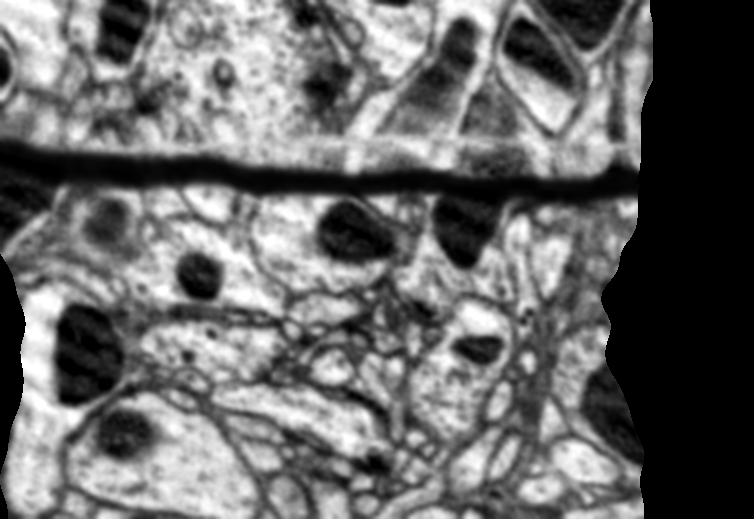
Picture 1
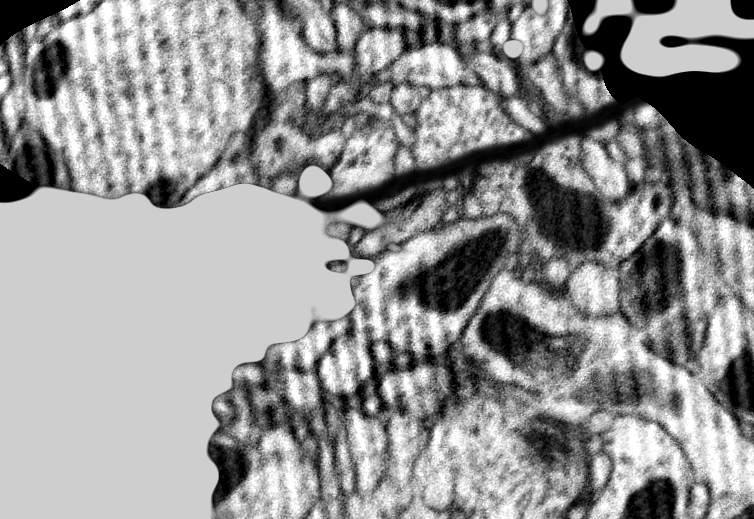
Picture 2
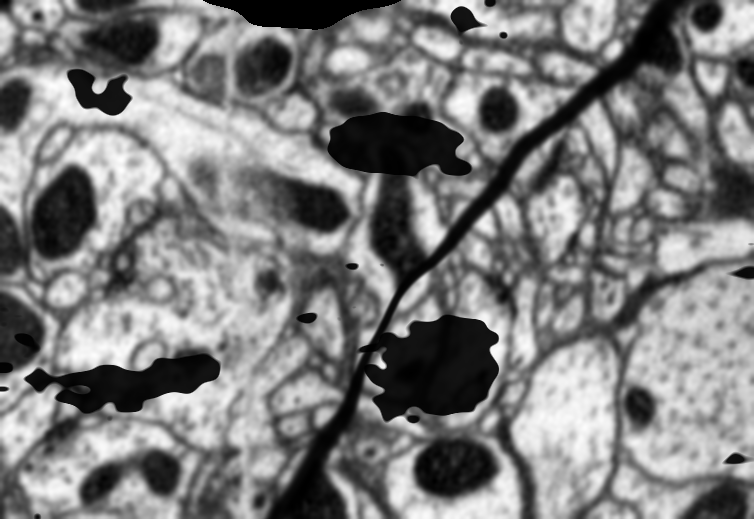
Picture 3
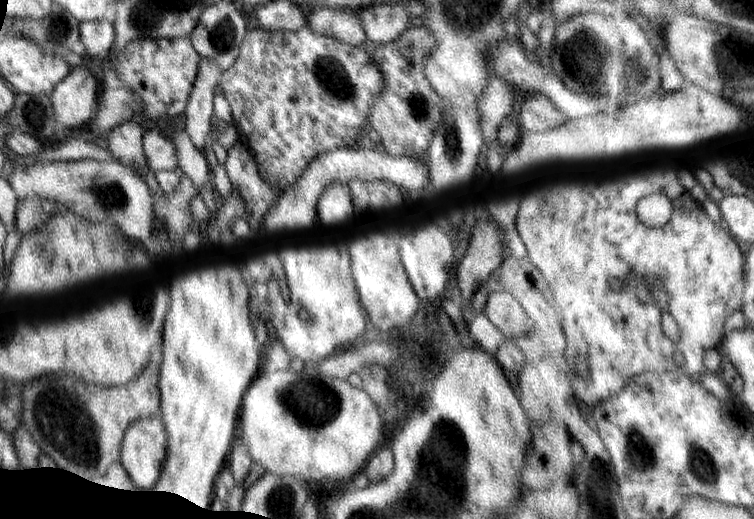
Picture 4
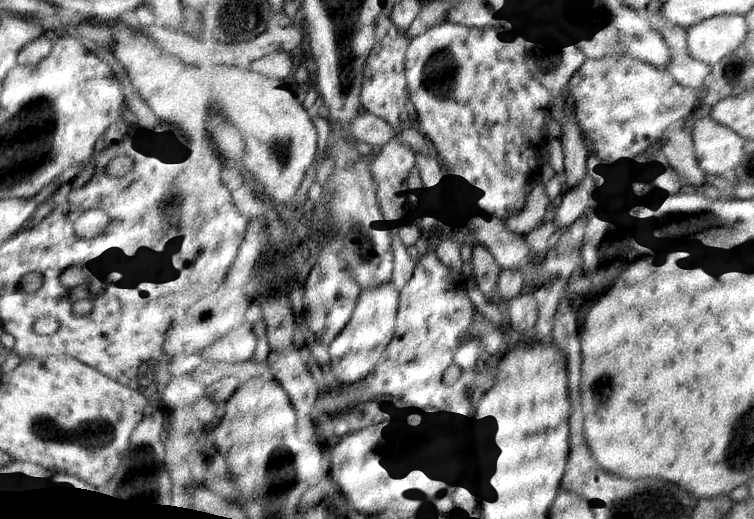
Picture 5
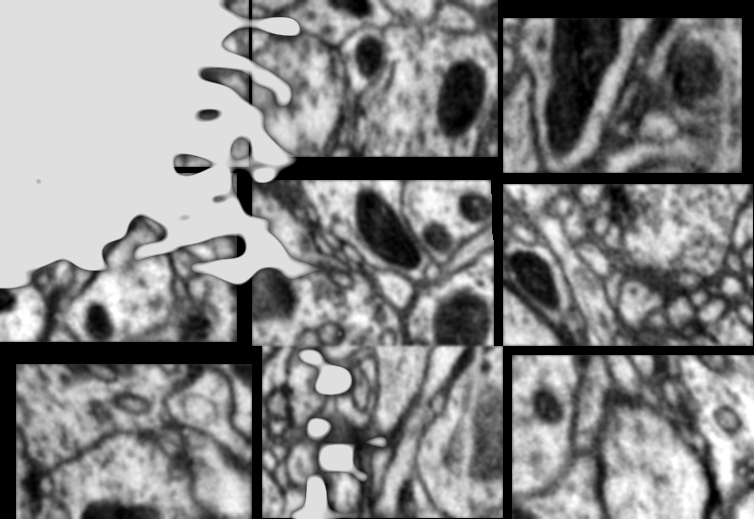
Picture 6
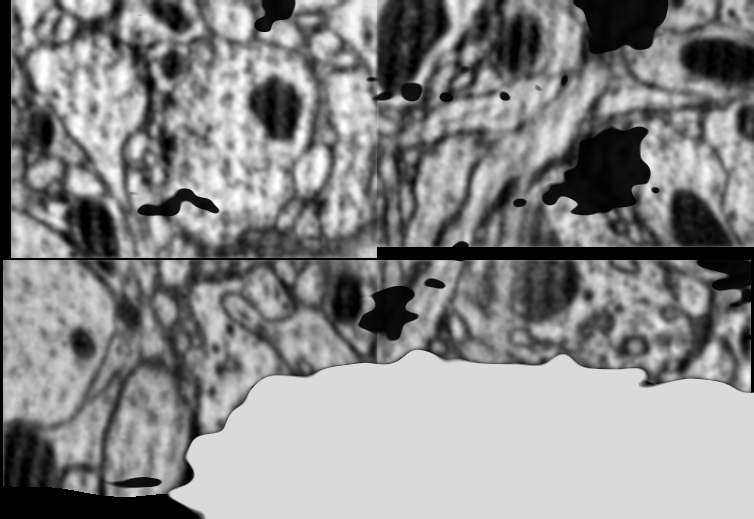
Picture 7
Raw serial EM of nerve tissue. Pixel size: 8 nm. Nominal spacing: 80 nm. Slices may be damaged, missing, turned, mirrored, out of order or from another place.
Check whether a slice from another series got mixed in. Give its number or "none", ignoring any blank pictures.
none

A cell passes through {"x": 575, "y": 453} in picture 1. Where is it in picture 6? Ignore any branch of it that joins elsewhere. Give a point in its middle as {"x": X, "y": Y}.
{"x": 409, "y": 0}

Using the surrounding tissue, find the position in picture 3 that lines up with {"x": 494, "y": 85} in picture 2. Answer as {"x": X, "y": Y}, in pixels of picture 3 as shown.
{"x": 574, "y": 82}

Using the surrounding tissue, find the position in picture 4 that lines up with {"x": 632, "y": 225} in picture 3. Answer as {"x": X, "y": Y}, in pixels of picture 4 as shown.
{"x": 180, "y": 181}

